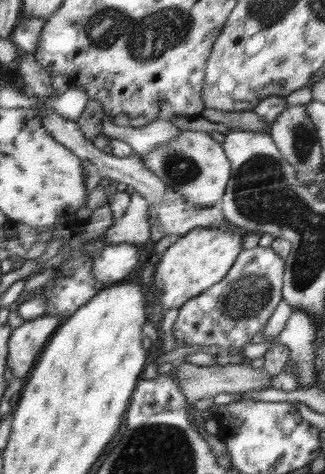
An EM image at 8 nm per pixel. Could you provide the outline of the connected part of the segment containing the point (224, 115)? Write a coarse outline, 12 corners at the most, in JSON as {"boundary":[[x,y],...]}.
{"boundary":[[208,109],[222,130],[269,131],[254,111]]}

